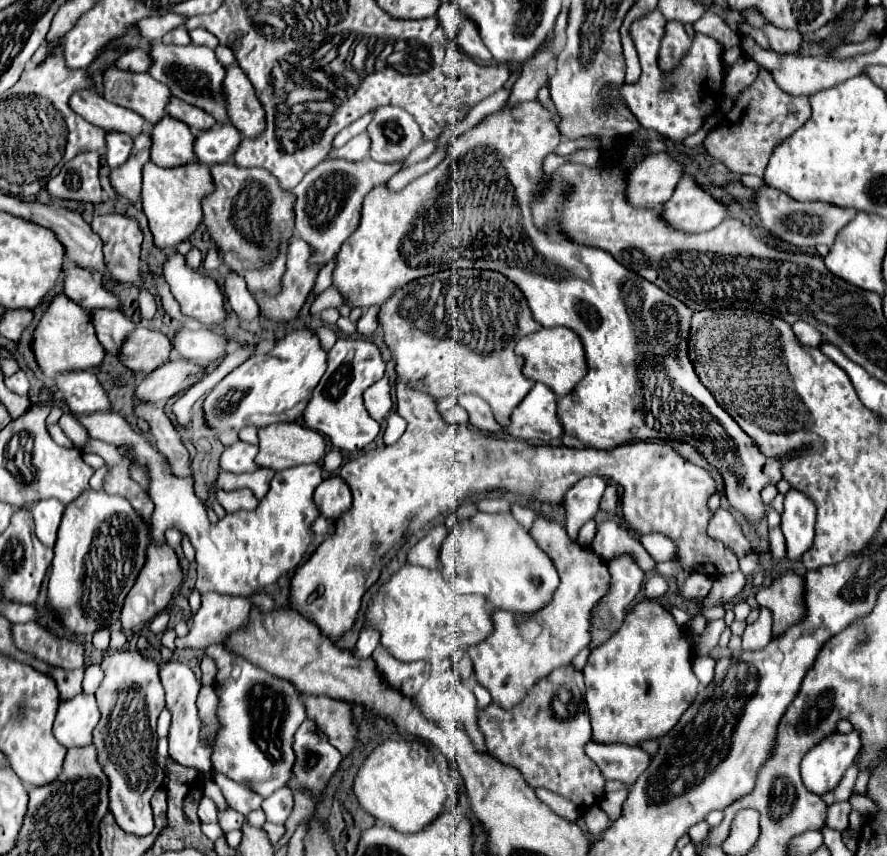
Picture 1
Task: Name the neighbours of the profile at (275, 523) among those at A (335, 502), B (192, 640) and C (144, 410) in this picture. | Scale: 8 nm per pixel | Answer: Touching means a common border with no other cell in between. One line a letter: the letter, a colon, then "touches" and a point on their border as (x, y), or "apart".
A: touches (313, 499)
B: touches (226, 594)
C: touches (166, 459)

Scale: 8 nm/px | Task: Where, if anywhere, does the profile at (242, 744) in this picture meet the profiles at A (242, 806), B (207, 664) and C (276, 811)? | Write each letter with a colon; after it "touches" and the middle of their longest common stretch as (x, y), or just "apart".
A: touches (239, 783)
B: touches (215, 666)
C: touches (275, 790)

